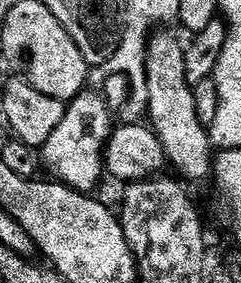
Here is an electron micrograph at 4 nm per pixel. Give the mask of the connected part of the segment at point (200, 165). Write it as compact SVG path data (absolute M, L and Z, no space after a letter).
M157 31L152 34L151 43L145 51L145 74L147 75L147 95L151 102L151 128L161 138L161 145L167 150L167 161L171 166L177 165L181 173L185 173L184 180L203 181L208 179L211 171L211 153L209 157L209 130L199 123L199 115L195 115L193 91L185 78L185 45L177 42L169 31Z

